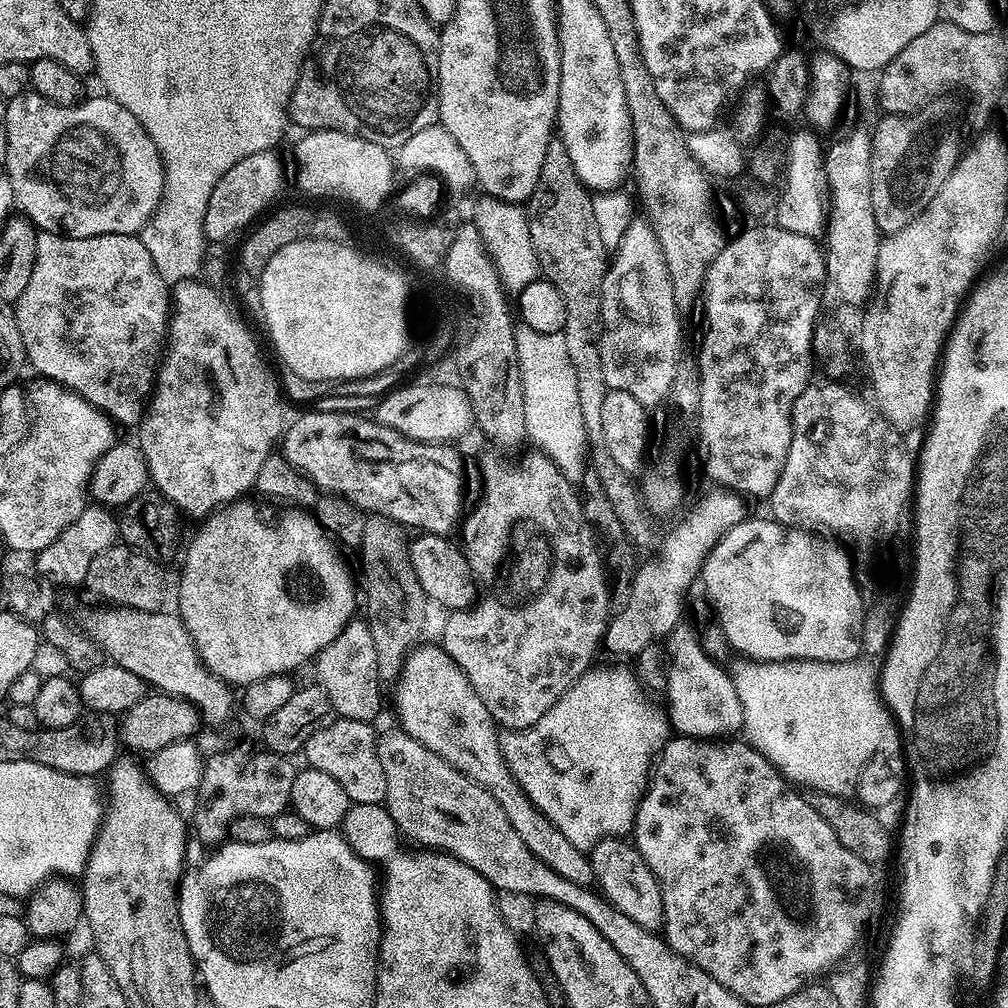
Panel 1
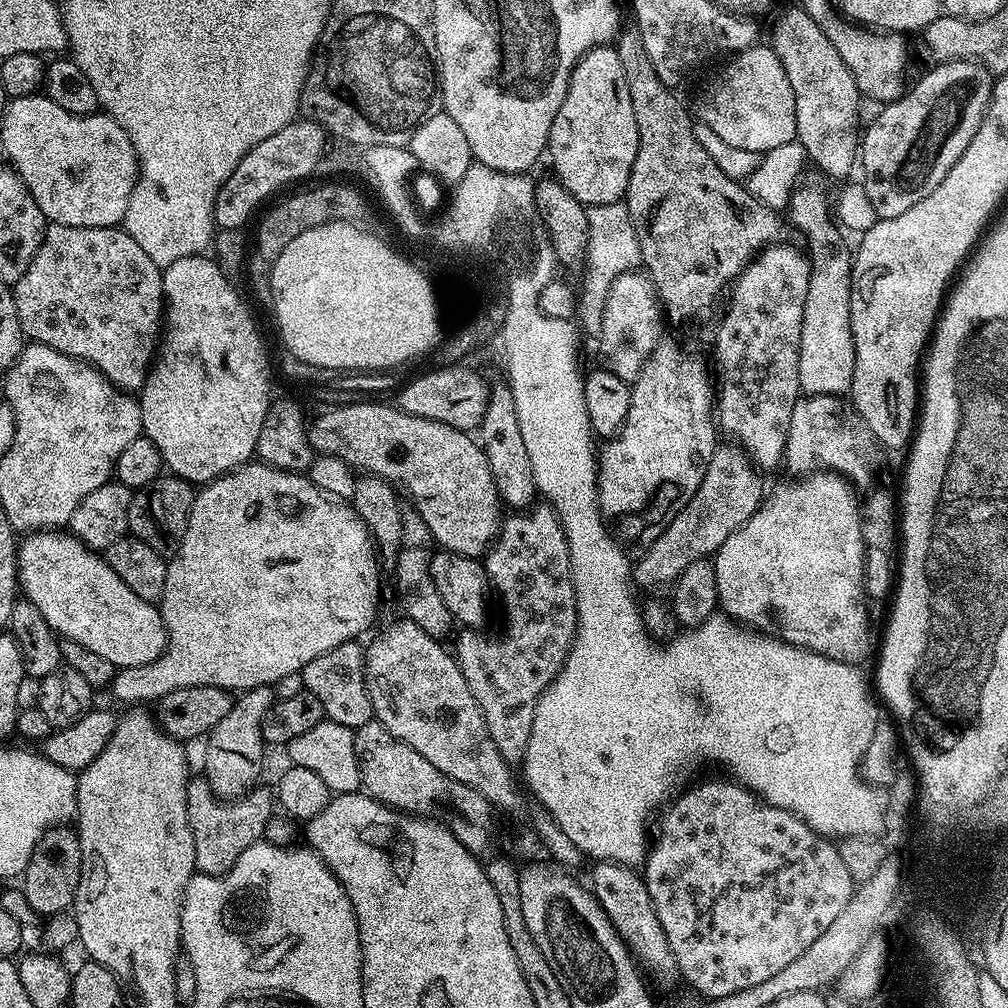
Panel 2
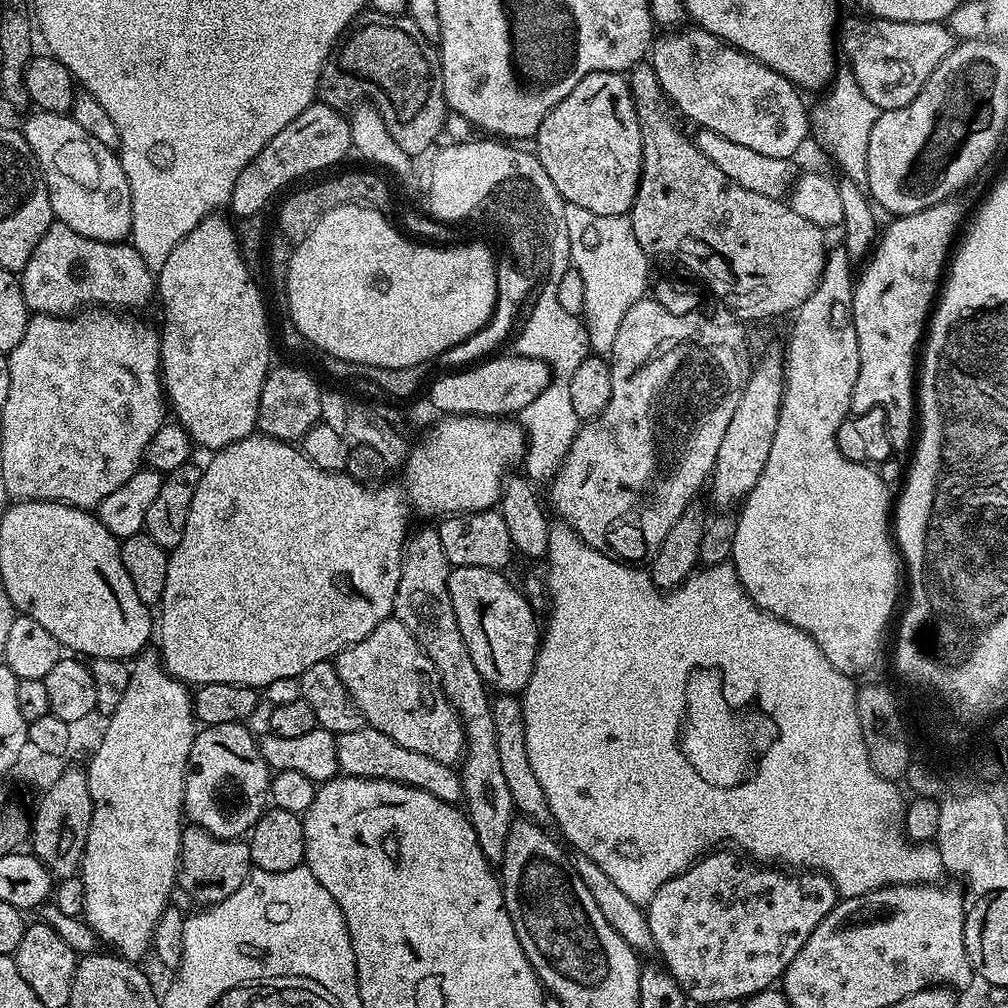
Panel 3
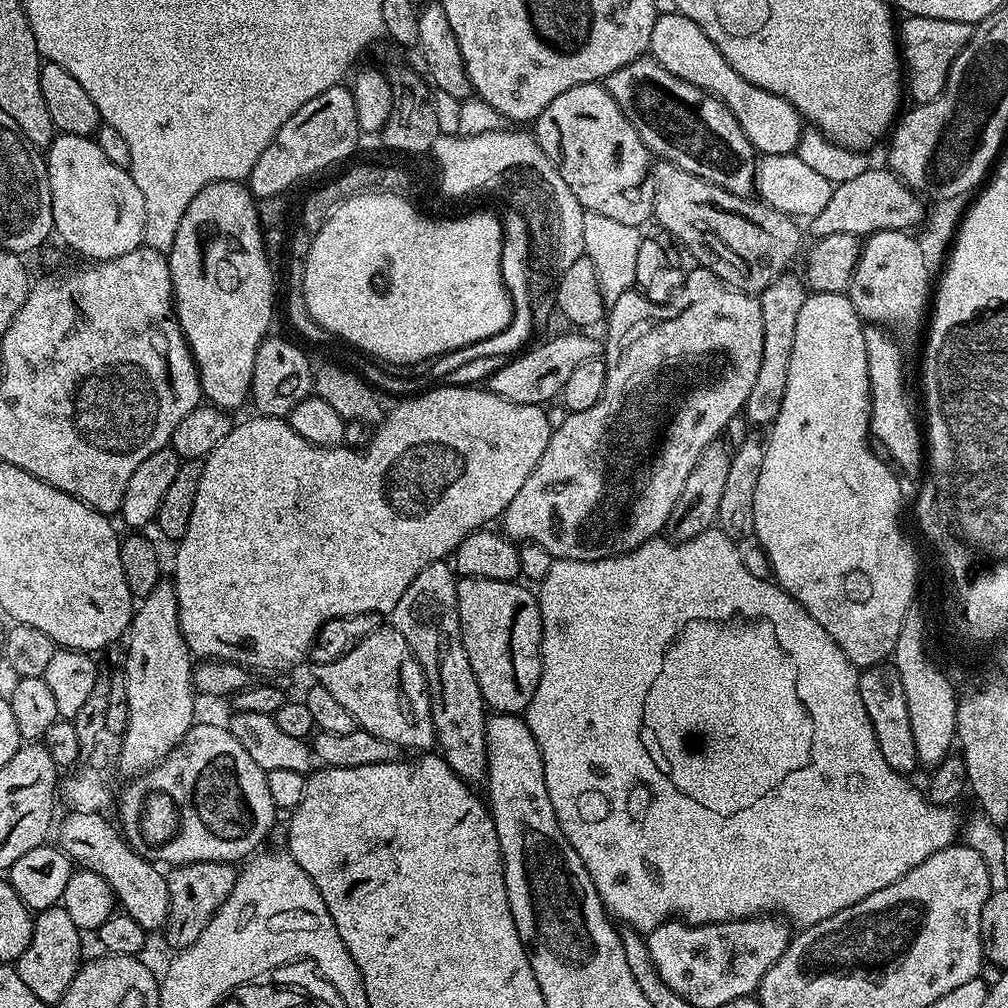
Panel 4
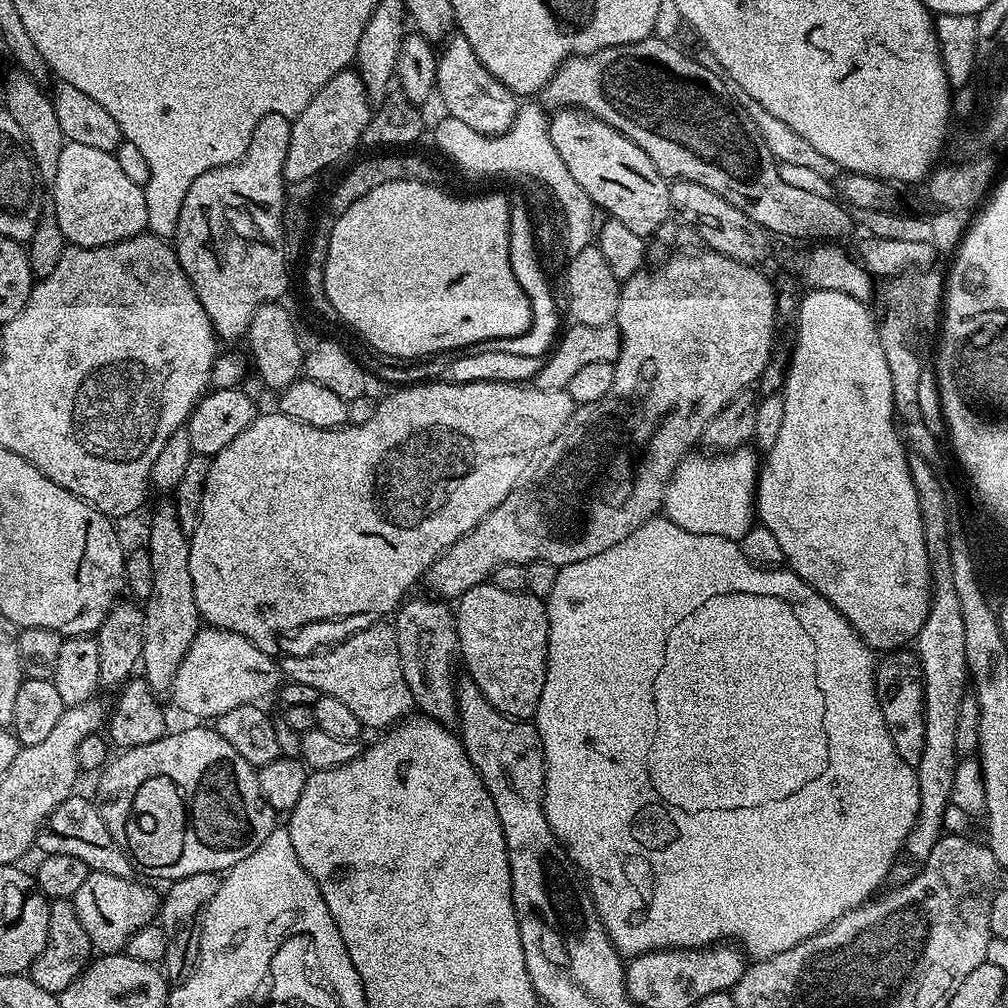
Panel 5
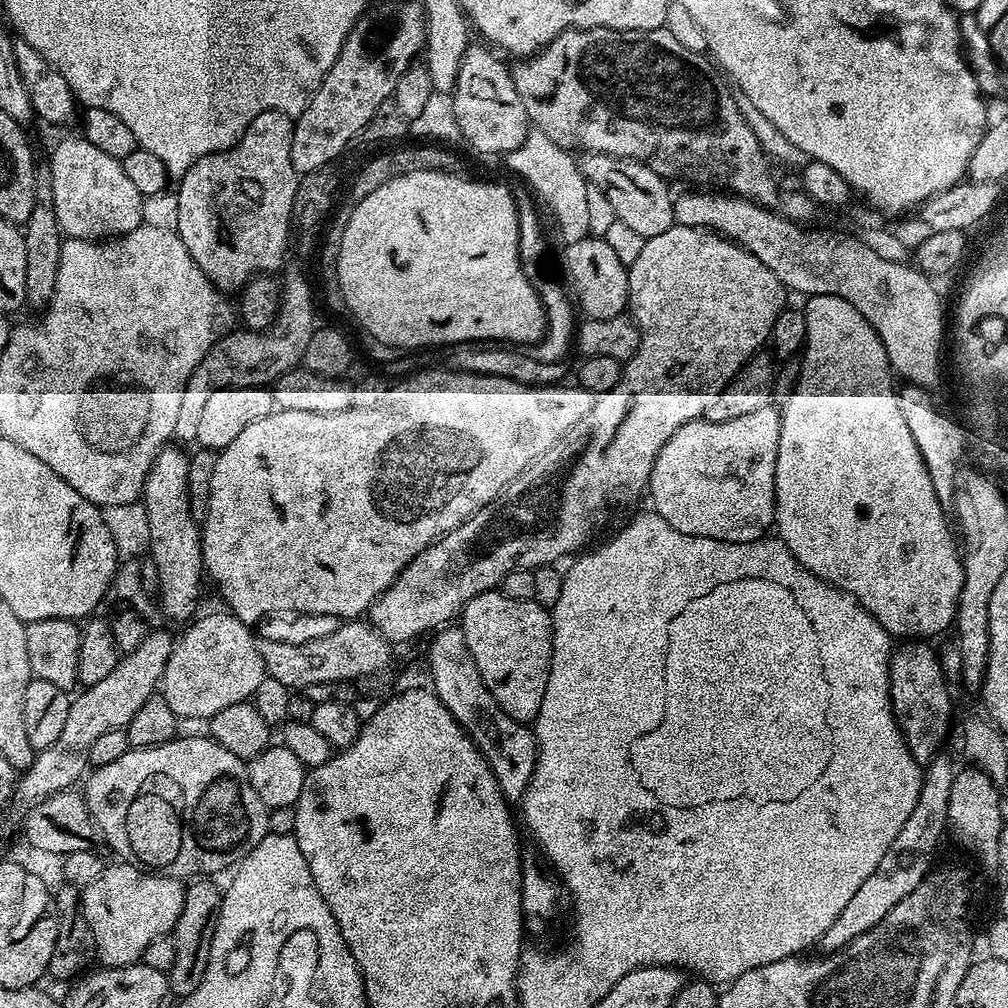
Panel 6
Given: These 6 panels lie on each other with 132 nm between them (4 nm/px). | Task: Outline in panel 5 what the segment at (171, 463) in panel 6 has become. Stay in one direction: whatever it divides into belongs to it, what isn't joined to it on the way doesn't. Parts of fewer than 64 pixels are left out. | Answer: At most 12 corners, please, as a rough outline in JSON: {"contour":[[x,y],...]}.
{"contour":[[158,505],[147,550],[154,590],[142,604],[140,664],[164,694],[202,621],[190,537]]}

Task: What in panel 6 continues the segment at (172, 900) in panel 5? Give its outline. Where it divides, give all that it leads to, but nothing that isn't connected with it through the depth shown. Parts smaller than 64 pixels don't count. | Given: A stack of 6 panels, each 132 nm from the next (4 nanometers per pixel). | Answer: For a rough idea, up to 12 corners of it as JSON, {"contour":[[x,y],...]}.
{"contour":[[215,879],[185,887],[170,933],[176,998],[194,994],[206,974],[222,899]]}

